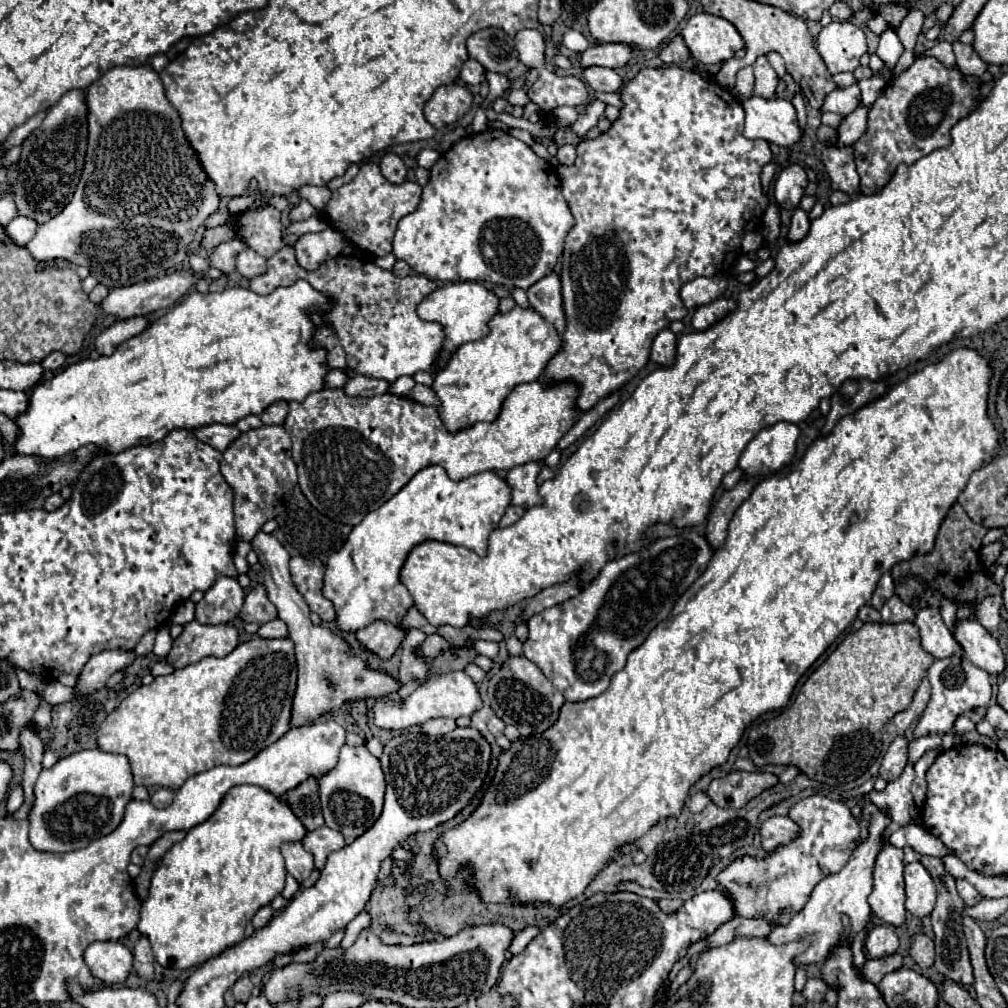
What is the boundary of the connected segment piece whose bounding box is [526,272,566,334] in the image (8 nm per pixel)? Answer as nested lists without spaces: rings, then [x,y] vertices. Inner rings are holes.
[[[552,272],[552,274],[544,276],[534,286],[530,286],[526,294],[528,294],[530,306],[536,312],[540,312],[550,324],[554,324],[558,334],[564,334],[564,330],[566,330],[566,316],[564,316],[564,308],[562,308],[560,274]]]

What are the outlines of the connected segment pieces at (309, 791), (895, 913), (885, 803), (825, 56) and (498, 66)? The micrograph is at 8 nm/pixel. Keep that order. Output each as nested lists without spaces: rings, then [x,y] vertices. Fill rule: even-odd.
[[[310,776],[296,788],[288,790],[284,796],[280,796],[280,800],[290,806],[294,816],[302,822],[302,826],[308,832],[312,832],[324,824],[320,798],[318,798],[318,780],[314,776]]]
[[[892,844],[882,846],[874,864],[874,888],[868,896],[872,912],[892,926],[902,926],[906,918],[902,856],[902,848]]]
[[[908,764],[904,772],[894,782],[888,782],[888,786],[882,792],[870,792],[866,798],[880,810],[886,810],[896,824],[904,826],[912,820],[910,818],[910,810],[914,808],[912,782],[914,782],[914,766]]]
[[[830,22],[816,38],[818,52],[832,74],[852,72],[866,52],[864,32],[852,22]]]
[[[500,28],[478,30],[468,38],[466,46],[470,58],[478,60],[488,72],[508,74],[520,62],[514,40]]]

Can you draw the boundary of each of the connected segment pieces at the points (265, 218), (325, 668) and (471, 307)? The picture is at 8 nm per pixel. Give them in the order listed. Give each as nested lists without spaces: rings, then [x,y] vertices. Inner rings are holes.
[[[272,206],[242,212],[236,220],[236,226],[238,236],[264,258],[270,258],[284,248],[280,212]]]
[[[258,532],[258,536],[254,536],[252,540],[252,550],[258,554],[258,560],[264,566],[264,586],[266,586],[268,598],[276,606],[278,618],[286,622],[288,638],[294,642],[294,654],[298,664],[298,688],[294,694],[292,726],[308,724],[310,718],[318,718],[320,714],[328,710],[338,710],[348,700],[368,698],[368,696],[378,698],[400,688],[398,680],[386,674],[368,670],[360,658],[350,656],[346,652],[348,644],[340,636],[336,636],[328,628],[314,626],[310,622],[310,608],[290,580],[290,572],[288,572],[290,554],[272,534]],[[328,680],[334,682],[334,688],[328,686]]]
[[[454,282],[436,288],[432,294],[428,294],[416,308],[418,316],[426,322],[438,322],[444,328],[444,344],[442,350],[434,362],[438,370],[444,370],[452,358],[452,354],[466,342],[480,340],[486,336],[488,320],[498,312],[498,298],[480,282]]]

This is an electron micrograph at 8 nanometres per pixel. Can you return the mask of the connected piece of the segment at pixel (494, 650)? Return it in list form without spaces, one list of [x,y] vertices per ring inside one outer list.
[[[478,640],[478,642],[474,642],[472,648],[474,648],[478,654],[488,656],[488,658],[496,658],[496,654],[498,654],[498,644],[496,644],[496,642],[484,642],[484,640]]]

